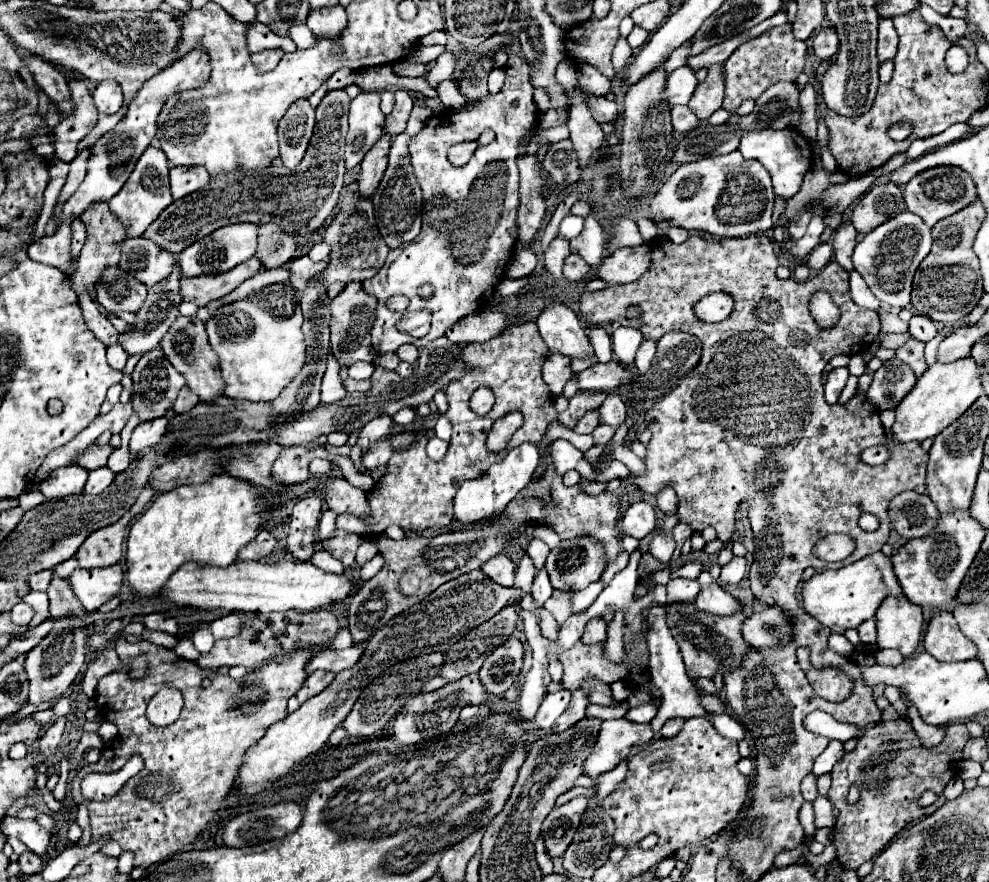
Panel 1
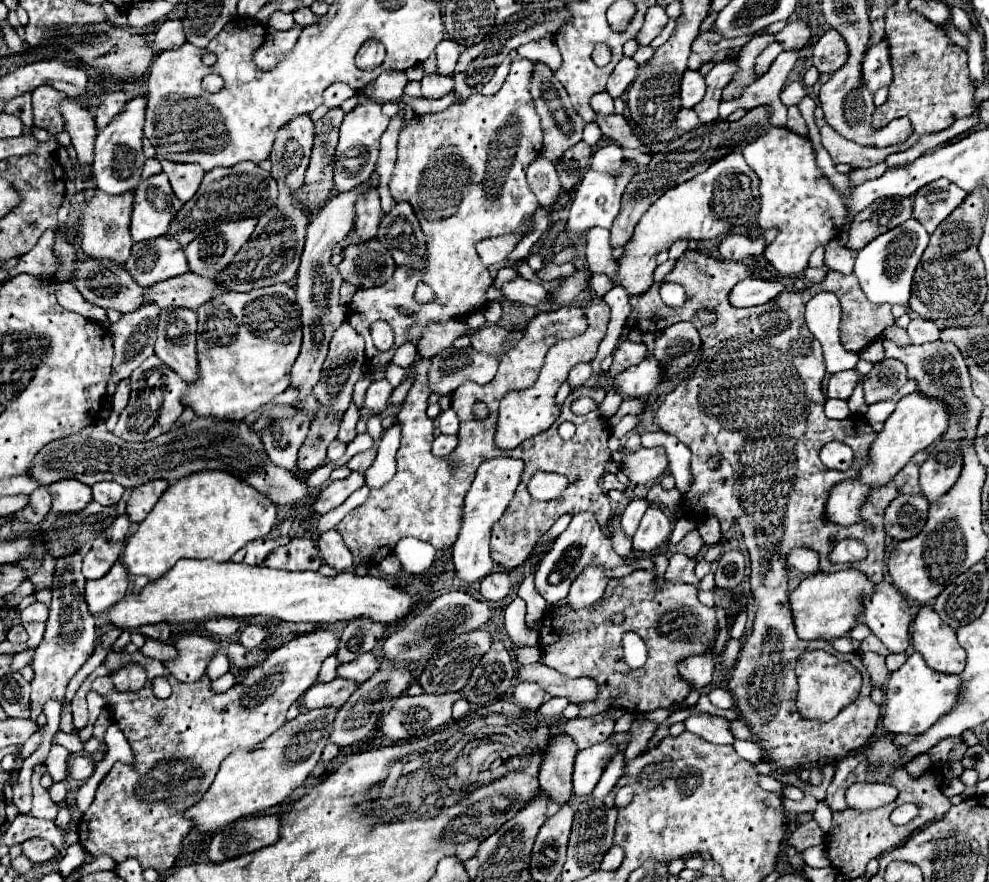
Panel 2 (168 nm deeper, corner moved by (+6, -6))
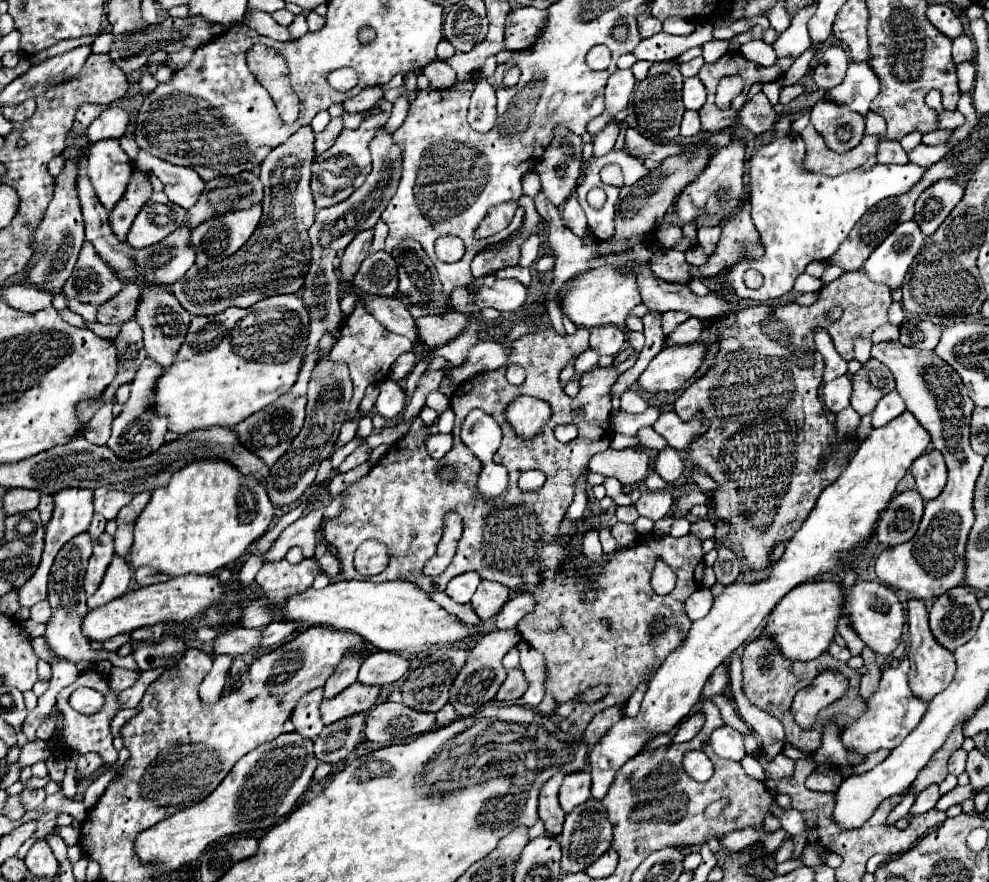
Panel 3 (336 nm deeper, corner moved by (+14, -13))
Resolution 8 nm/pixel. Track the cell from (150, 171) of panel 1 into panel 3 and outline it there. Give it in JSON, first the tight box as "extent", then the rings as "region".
{"extent":[128,191,186,249],"region":[[[162,191],[152,193],[150,201],[136,215],[128,231],[128,245],[142,249],[162,241],[184,223],[184,215],[186,209],[174,205]]]}

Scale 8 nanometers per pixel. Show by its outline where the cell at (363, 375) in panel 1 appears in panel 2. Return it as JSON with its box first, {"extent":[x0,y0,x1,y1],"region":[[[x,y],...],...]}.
{"extent":[354,376,372,410],"region":[[[362,376],[362,378],[356,382],[356,386],[354,386],[354,404],[358,406],[358,410],[362,410],[364,396],[366,396],[366,390],[368,390],[370,382],[372,382],[372,380],[370,380],[368,376]]]}

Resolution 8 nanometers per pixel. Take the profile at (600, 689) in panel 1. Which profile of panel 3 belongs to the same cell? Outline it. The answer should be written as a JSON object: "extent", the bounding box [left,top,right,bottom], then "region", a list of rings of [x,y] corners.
{"extent":[496,669,528,703],"region":[[[512,669],[512,671],[508,671],[506,681],[502,683],[500,691],[496,693],[496,699],[500,703],[514,703],[514,701],[518,701],[522,697],[522,693],[526,691],[526,687],[528,685],[526,685],[524,673],[520,669]]]}

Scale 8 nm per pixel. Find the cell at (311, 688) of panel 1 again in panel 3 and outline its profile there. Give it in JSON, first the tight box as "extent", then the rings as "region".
{"extent":[320,683,380,725],"region":[[[354,683],[350,685],[350,689],[338,693],[338,697],[324,699],[320,705],[320,717],[324,725],[330,725],[342,717],[370,709],[378,697],[380,697],[380,687]]]}

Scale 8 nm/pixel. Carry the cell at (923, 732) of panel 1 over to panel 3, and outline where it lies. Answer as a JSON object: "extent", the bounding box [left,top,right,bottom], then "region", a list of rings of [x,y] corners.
{"extent":[854,749,890,774],"region":[[[880,749],[878,751],[872,752],[866,757],[866,761],[864,761],[862,764],[857,765],[854,767],[854,771],[856,774],[862,774],[865,772],[870,771],[873,769],[876,765],[880,764],[888,755],[890,754],[890,750],[887,749]]]}

